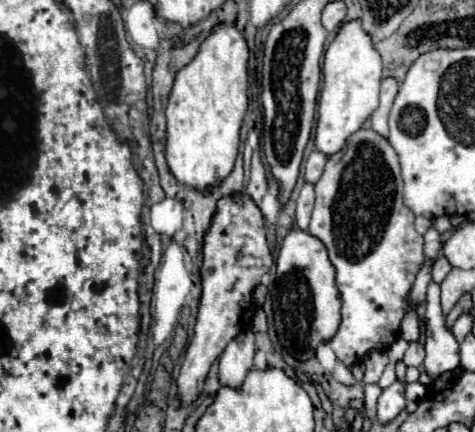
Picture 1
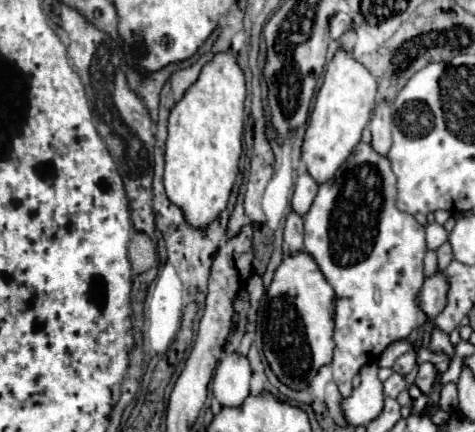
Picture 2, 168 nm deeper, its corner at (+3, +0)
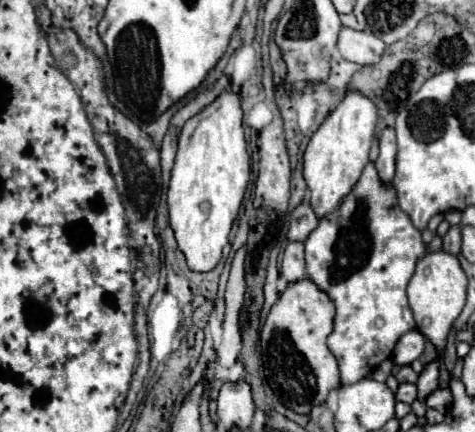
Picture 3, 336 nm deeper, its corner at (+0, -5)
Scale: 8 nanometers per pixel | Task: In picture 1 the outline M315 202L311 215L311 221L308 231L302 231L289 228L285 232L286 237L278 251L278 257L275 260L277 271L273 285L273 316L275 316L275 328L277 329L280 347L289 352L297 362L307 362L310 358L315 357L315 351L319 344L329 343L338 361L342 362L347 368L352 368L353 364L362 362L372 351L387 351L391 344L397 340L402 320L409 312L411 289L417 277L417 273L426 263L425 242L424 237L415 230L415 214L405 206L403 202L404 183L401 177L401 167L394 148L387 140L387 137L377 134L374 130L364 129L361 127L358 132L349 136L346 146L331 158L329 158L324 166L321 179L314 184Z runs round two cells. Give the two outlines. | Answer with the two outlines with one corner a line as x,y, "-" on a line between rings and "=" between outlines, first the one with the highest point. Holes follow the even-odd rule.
361,127
349,136
341,151
326,161
321,179
314,184
314,191
315,202
308,232
325,245
342,300
341,322
337,334
328,343
338,361
352,368
372,351
387,351
400,337
402,320
411,308
408,297
417,273
427,261
424,237
415,230
416,216
403,202
404,183
397,154
387,137
371,128
=
289,228
275,260
277,271
273,285
273,316
280,347
297,362
315,357
319,344
330,342
341,322
342,300
335,285
335,269
329,261
325,245
319,238

